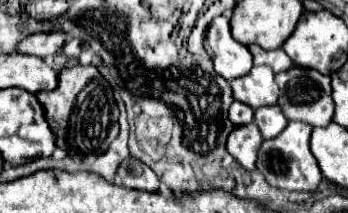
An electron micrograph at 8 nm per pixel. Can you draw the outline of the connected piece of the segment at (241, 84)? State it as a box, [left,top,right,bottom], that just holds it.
[231,66,279,110]

